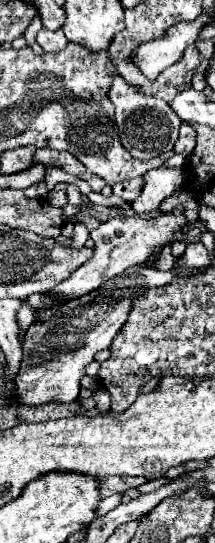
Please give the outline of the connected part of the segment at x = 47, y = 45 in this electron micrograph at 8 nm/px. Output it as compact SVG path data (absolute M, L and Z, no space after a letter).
M42 28L42 30L38 32L36 40L38 40L38 44L42 46L42 50L46 50L46 52L62 50L62 48L68 44L68 40L66 40L66 36L64 36L62 30L54 30L54 32L50 32L50 30Z

